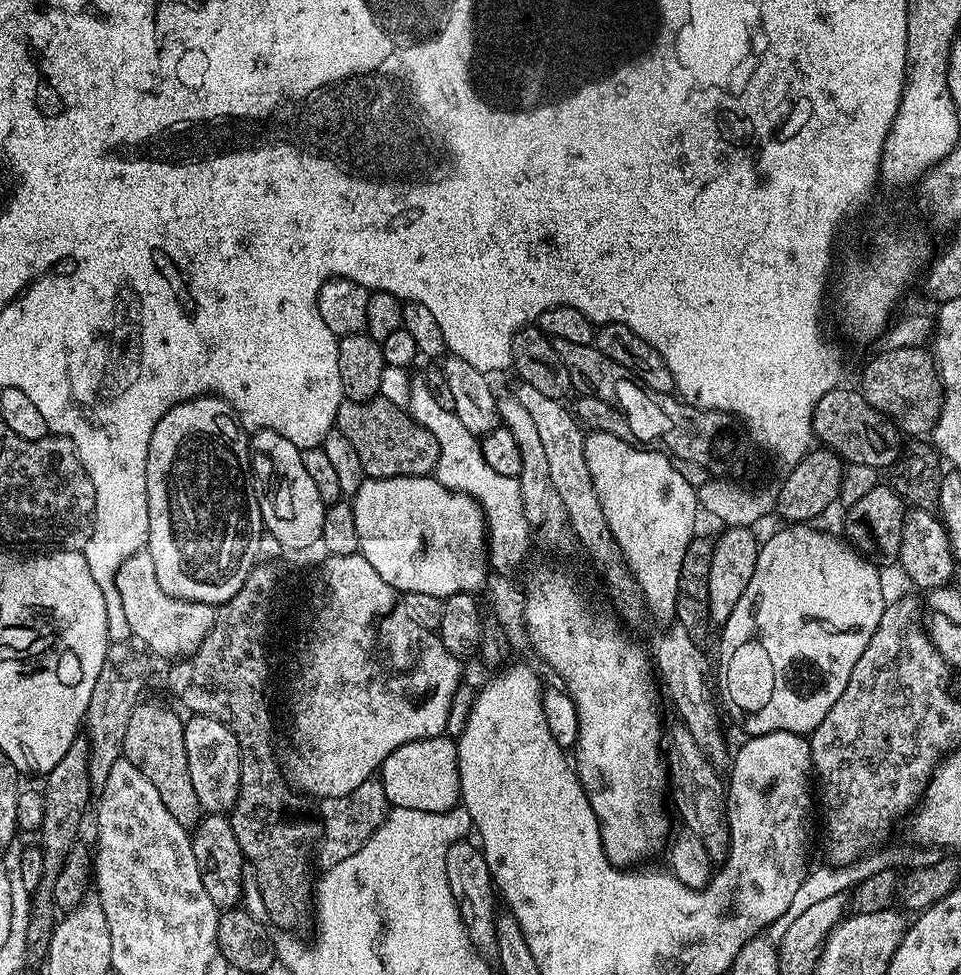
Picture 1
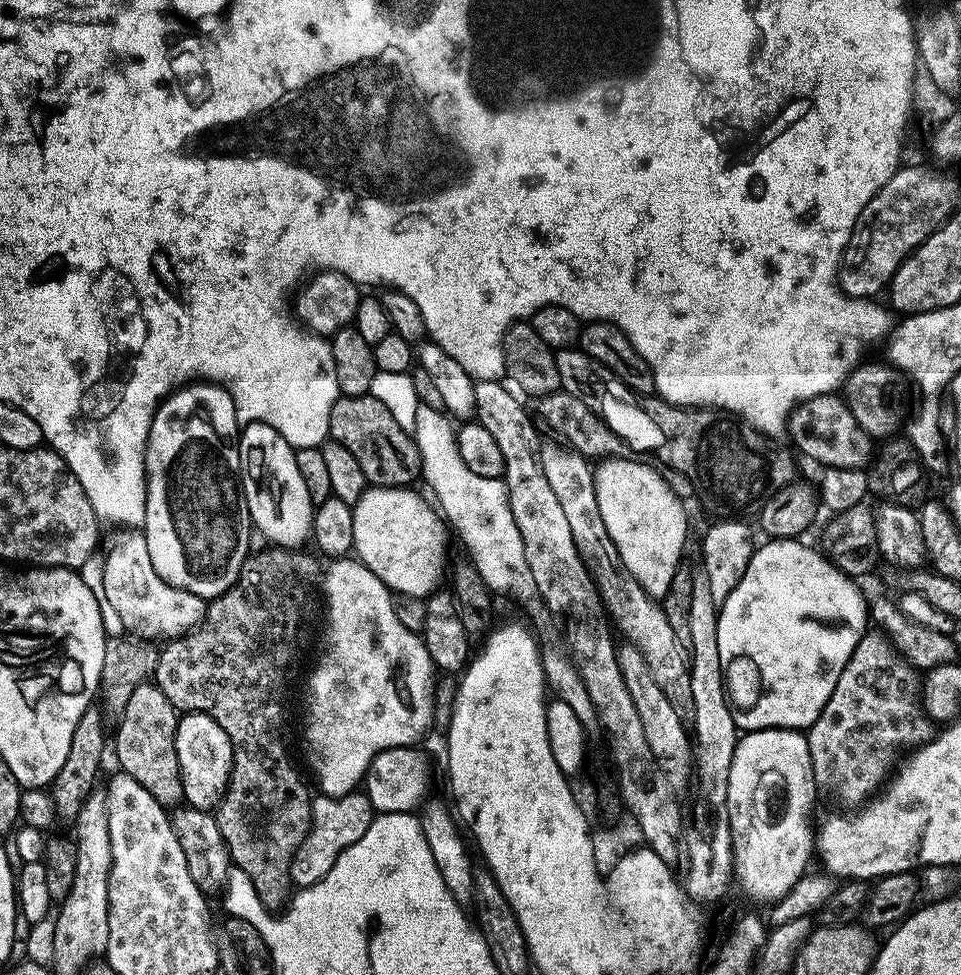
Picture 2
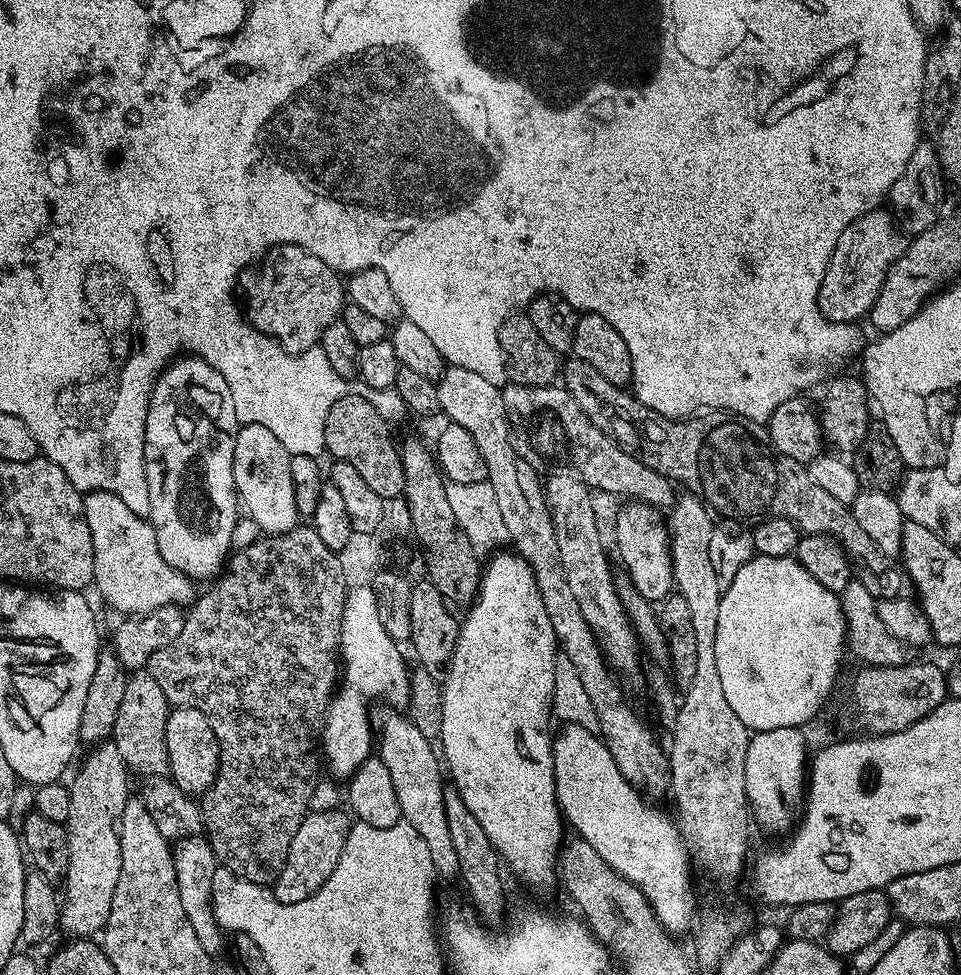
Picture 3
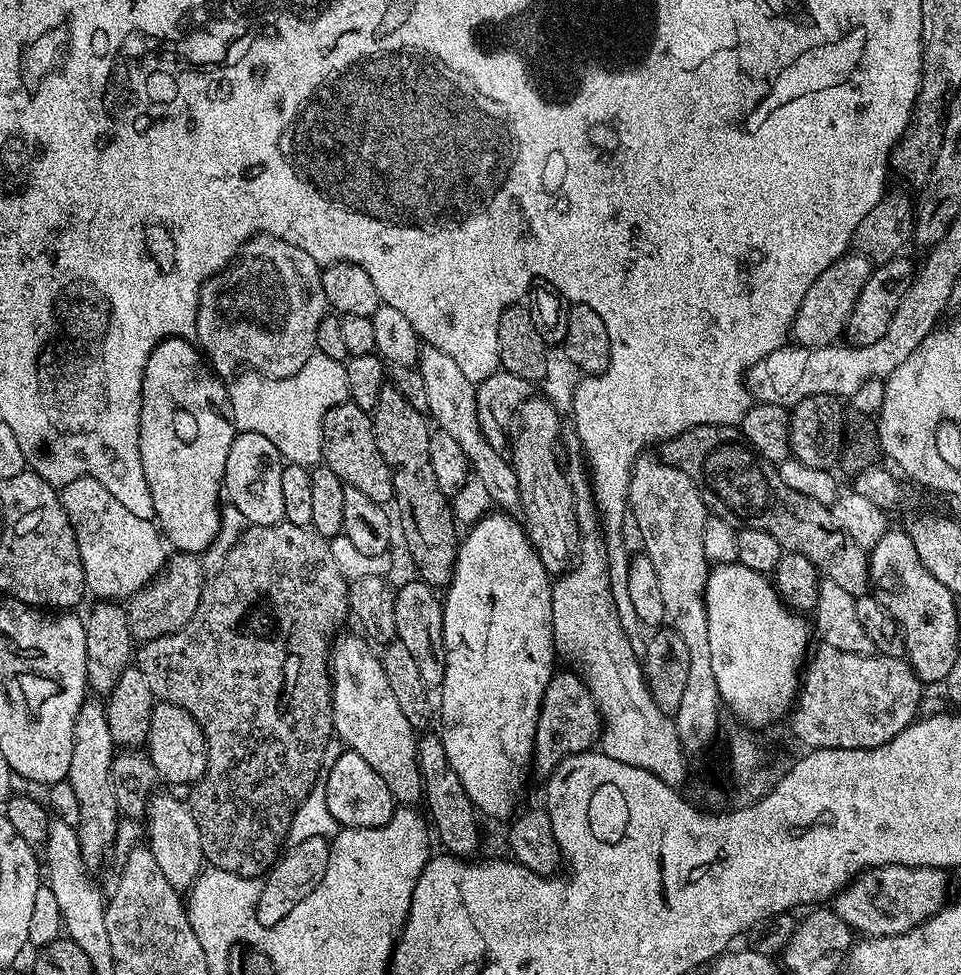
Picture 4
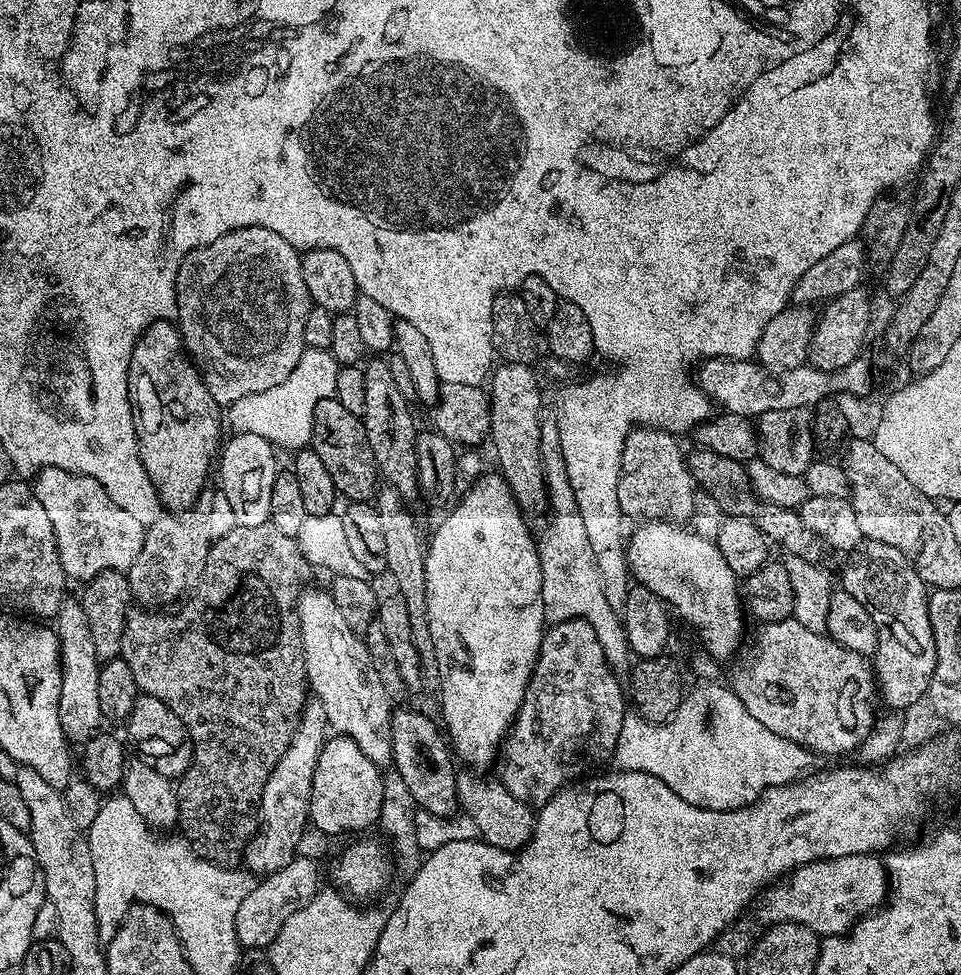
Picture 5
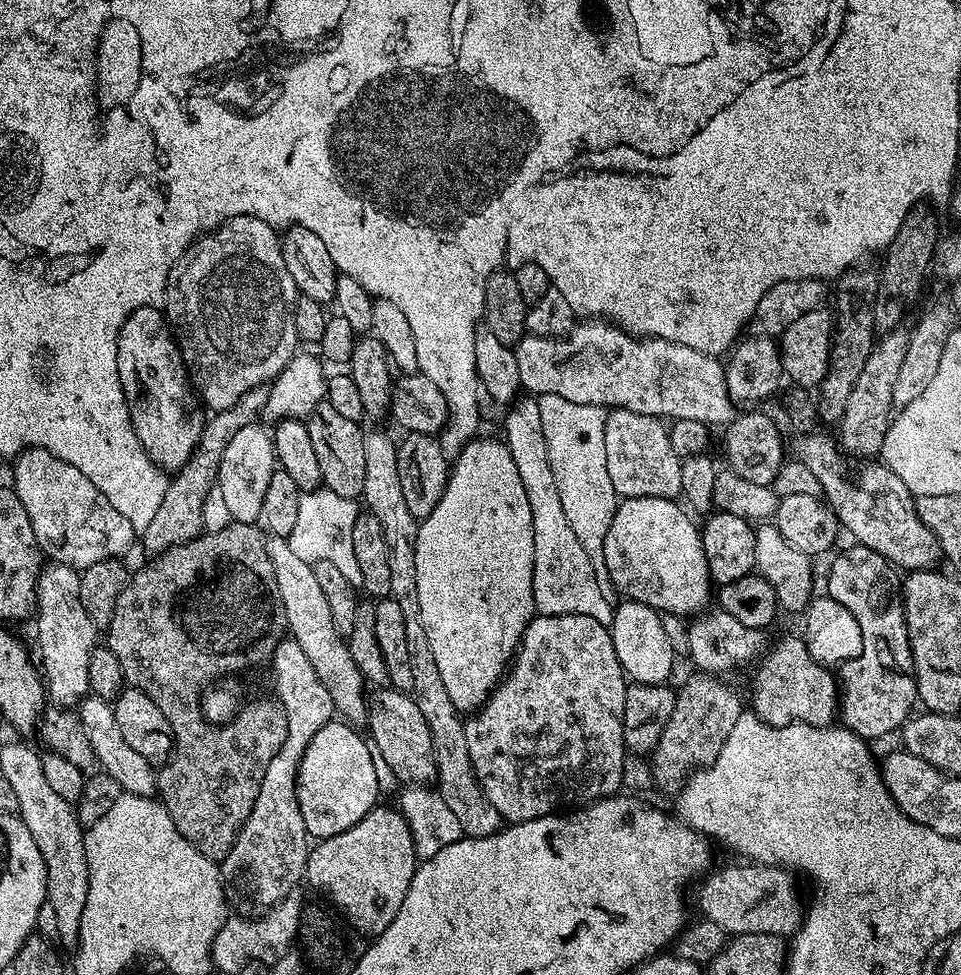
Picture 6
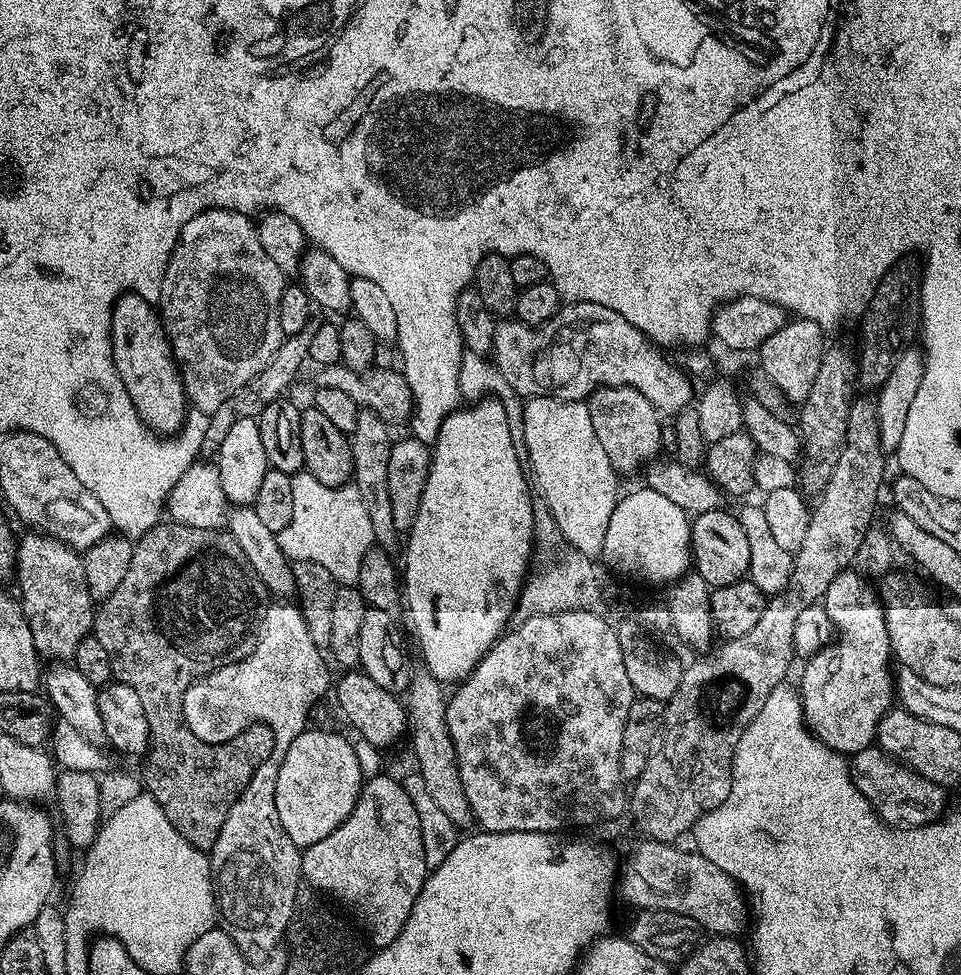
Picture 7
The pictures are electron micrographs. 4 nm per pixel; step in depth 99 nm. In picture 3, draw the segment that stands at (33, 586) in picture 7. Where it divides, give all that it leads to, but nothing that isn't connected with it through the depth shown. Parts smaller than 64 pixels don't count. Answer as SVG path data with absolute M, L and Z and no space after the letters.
M101 742L91 749L92 752L84 761L80 764L80 769L76 772L76 777L70 780L70 787L68 793L70 794L70 818L67 822L68 829L68 849L70 850L70 858L68 859L68 874L62 881L62 887L65 888L65 892L62 892L62 907L60 910L59 927L68 931L67 934L72 938L92 938L97 934L103 933L105 926L108 925L108 919L110 918L110 906L114 902L114 890L118 886L118 874L122 870L122 850L120 849L120 830L119 822L120 815L124 809L124 803L130 799L130 792L128 792L128 779L130 779L130 773L125 768L122 762L122 754L118 754L118 746L114 746L111 742Z

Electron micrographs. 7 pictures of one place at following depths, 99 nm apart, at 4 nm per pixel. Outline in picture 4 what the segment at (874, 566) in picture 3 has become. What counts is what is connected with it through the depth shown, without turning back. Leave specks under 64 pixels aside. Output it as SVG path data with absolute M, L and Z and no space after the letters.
M778 482L778 494L772 494L770 500L764 502L764 506L766 512L756 514L754 530L762 530L778 538L781 549L810 558L821 577L838 582L842 590L846 590L846 594L857 598L869 595L868 552L858 546L854 538L837 528L829 505L814 502L814 498L806 498L806 494L798 494L790 490L790 486Z

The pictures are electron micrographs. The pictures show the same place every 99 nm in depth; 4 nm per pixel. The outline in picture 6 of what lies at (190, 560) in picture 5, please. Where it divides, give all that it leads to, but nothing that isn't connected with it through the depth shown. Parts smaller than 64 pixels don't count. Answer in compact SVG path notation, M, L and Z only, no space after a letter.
M261 386L251 388L246 394L221 412L212 412L205 419L204 429L198 438L198 446L194 454L190 456L175 475L168 481L166 498L162 498L162 506L154 513L154 519L150 526L146 526L142 532L148 536L148 544L153 548L153 553L159 554L165 548L173 548L175 544L185 544L187 540L194 540L205 531L204 525L204 503L208 495L213 495L214 485L220 478L220 467L222 466L222 454L226 451L226 445L230 438L242 430L242 426L253 423L260 411L267 409L270 404L270 392L267 387Z

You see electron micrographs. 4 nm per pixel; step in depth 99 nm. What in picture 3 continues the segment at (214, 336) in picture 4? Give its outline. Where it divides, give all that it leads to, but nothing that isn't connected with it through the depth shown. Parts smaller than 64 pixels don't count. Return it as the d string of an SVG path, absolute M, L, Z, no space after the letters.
M293 244L269 248L263 260L241 272L238 288L241 293L244 291L242 304L248 323L277 340L291 356L317 347L322 330L341 319L346 303L346 284L341 273L326 266L322 258L314 258L310 250Z

